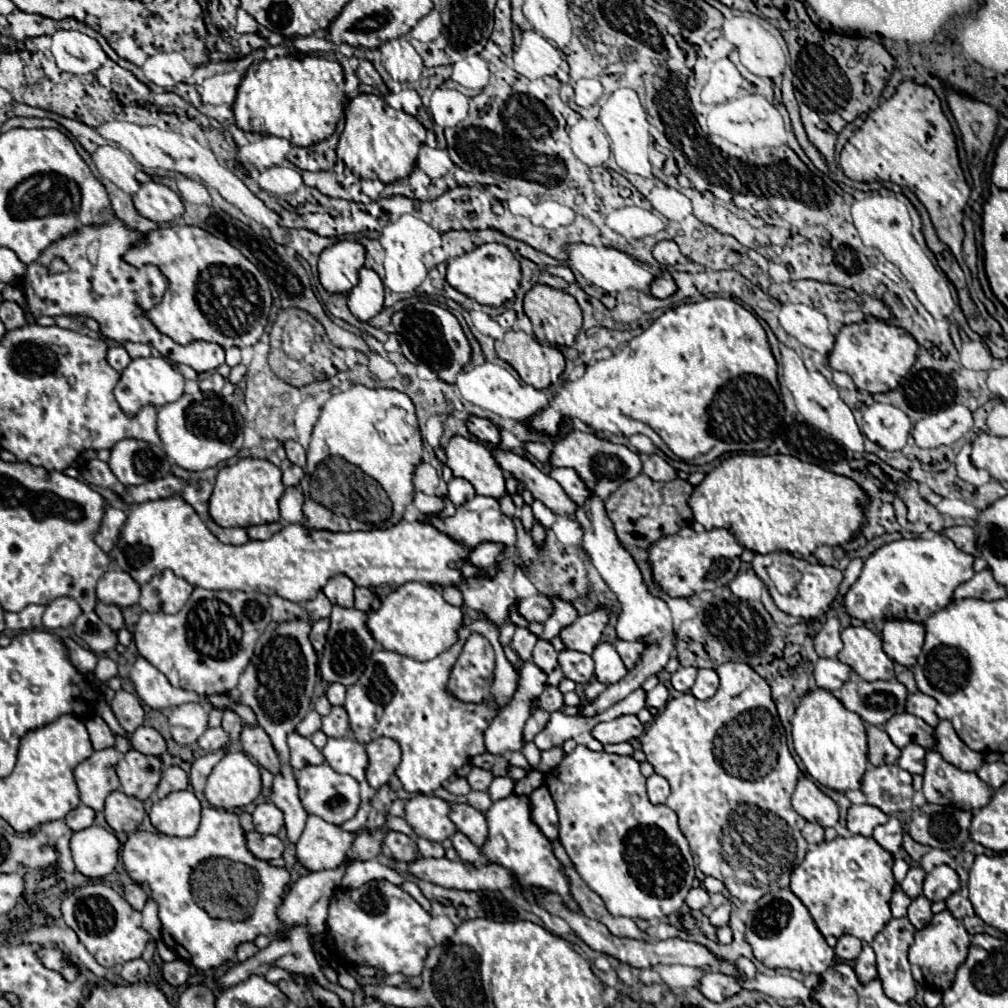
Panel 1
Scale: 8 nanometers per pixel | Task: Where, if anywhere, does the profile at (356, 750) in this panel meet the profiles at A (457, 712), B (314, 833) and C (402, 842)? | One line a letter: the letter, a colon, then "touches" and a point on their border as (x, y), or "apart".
A: touches (357, 740)
B: apart
C: apart

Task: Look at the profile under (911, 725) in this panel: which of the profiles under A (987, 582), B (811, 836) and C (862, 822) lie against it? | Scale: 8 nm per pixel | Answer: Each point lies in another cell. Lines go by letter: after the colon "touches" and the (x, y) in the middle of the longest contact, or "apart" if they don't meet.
A: apart
B: apart
C: apart

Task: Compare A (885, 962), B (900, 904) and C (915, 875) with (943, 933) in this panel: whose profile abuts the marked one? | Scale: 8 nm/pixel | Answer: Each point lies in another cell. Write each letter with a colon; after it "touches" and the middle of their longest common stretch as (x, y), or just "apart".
A: touches (908, 958)
B: apart
C: apart

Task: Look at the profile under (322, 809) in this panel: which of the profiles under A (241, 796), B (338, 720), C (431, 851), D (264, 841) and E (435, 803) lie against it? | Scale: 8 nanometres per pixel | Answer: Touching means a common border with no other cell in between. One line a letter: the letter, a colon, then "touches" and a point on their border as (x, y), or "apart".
A: apart
B: apart
C: apart
D: apart
E: apart

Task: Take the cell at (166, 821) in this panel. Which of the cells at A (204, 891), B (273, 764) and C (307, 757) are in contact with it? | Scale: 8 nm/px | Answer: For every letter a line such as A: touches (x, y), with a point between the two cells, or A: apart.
A: touches (183, 837)
B: apart
C: apart

